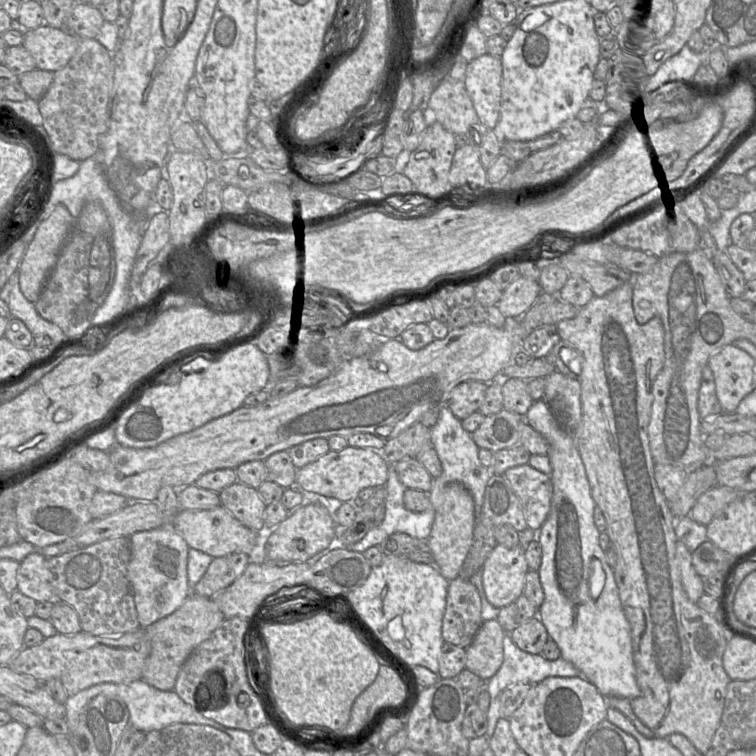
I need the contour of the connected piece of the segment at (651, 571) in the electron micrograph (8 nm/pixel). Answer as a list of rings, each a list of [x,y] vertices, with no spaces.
[[[624,283],[602,297],[594,296],[585,306],[579,309],[579,312],[574,318],[562,320],[556,325],[560,339],[570,342],[582,356],[582,371],[578,378],[581,386],[582,419],[571,434],[585,466],[592,498],[597,507],[601,509],[606,519],[607,526],[605,532],[610,538],[611,546],[609,547],[609,550],[605,552],[607,553],[609,562],[613,568],[620,601],[631,627],[636,680],[640,688],[640,695],[630,700],[632,710],[638,719],[653,731],[653,737],[667,738],[673,733],[680,733],[686,736],[700,753],[705,754],[710,748],[714,734],[720,725],[724,710],[727,685],[731,681],[723,667],[723,655],[730,640],[730,635],[724,628],[724,620],[718,620],[715,615],[707,613],[697,606],[696,603],[693,603],[687,596],[681,582],[681,575],[676,557],[676,544],[678,539],[674,529],[677,519],[670,508],[669,502],[666,500],[656,483],[656,463],[651,454],[648,437],[648,426],[654,399],[652,385],[657,375],[662,370],[665,361],[664,326],[662,320],[657,316],[653,317],[645,324],[639,324],[634,315],[632,296],[633,292],[631,283]]]

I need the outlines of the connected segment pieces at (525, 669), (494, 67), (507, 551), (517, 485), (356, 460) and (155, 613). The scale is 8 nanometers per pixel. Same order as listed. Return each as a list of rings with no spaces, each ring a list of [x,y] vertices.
[[[508,632],[506,633],[503,639],[503,650],[504,659],[501,667],[488,681],[485,681],[486,691],[490,694],[491,697],[491,702],[487,714],[488,727],[486,733],[484,734],[488,738],[493,735],[496,728],[496,724],[499,719],[501,719],[500,702],[498,700],[498,696],[506,688],[520,683],[534,685],[536,683],[539,683],[543,679],[551,676],[581,676],[579,670],[572,663],[564,660],[562,657],[556,660],[548,660],[544,658],[541,654],[530,654],[521,650],[512,641],[510,633]]]
[[[488,53],[471,61],[464,84],[484,126],[497,129],[501,108],[502,62]]]
[[[497,544],[482,567],[482,587],[486,600],[496,608],[502,608],[523,594],[529,571],[525,558],[526,547],[508,548]]]
[[[529,464],[509,468],[503,475],[522,504],[528,528],[540,530],[550,512],[551,477]]]
[[[348,446],[341,451],[330,450],[314,462],[297,469],[295,486],[300,491],[314,492],[345,503],[362,489],[384,487],[388,479],[389,467],[390,465],[383,458],[381,451]]]
[[[170,519],[170,523],[166,523],[165,526],[163,527],[135,532],[129,537],[129,540],[130,540],[130,546],[131,546],[131,555],[127,565],[127,578],[132,589],[140,627],[146,628],[147,626],[155,623],[156,621],[162,618],[165,618],[166,616],[175,612],[184,603],[184,601],[190,596],[191,587],[189,585],[188,577],[187,577],[188,550],[190,547],[188,546],[184,538],[171,526],[171,519]]]

